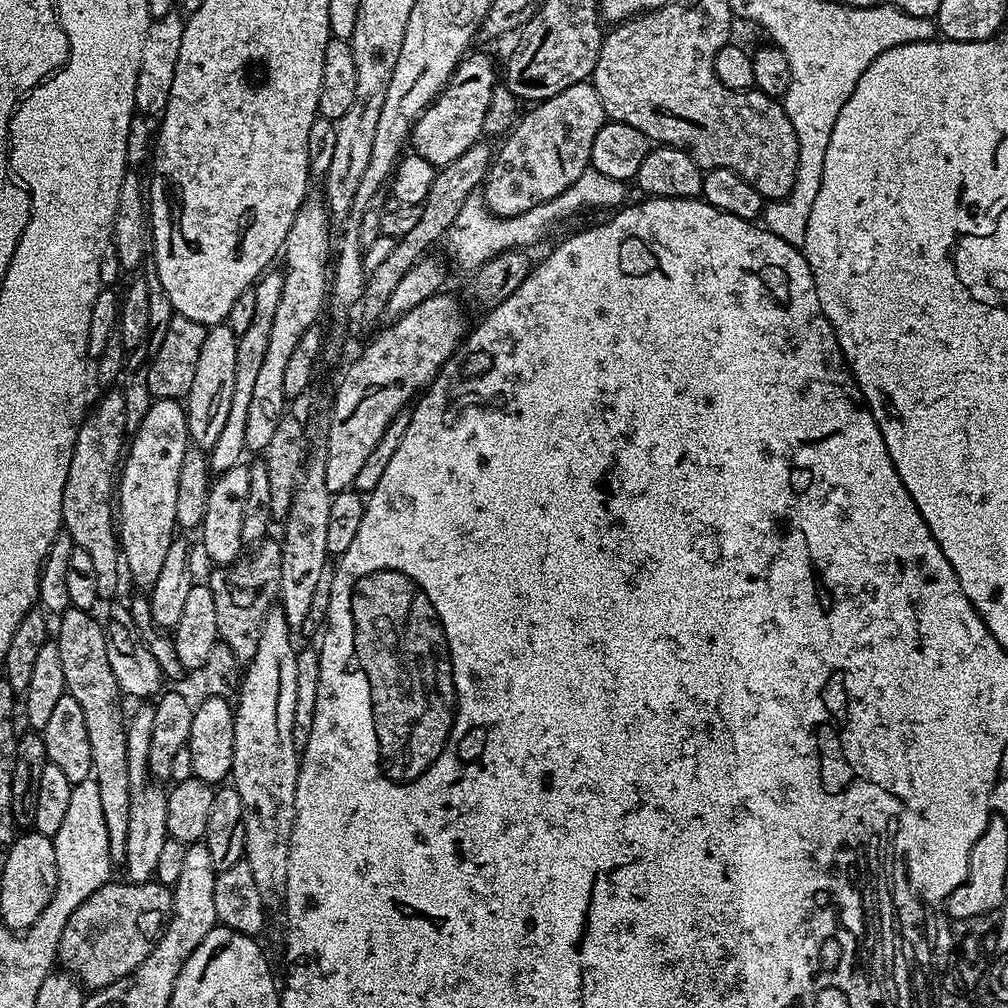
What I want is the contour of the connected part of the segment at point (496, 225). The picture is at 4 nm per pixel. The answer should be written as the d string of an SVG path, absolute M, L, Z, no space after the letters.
M473 194L470 198L466 198L458 218L454 218L446 234L446 245L448 244L448 252L458 267L475 270L490 262L490 258L503 252L515 248L531 249L531 244L538 243L547 234L548 227L553 227L556 223L554 206L551 202L534 206L517 216L495 216L484 203L483 195Z

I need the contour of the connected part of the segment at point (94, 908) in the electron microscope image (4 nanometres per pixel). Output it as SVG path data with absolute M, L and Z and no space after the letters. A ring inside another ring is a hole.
M104 884L82 902L66 922L57 959L88 990L99 990L126 978L154 950L172 917L172 891L166 884Z

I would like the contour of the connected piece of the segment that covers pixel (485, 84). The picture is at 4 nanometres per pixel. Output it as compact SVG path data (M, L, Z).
M465 55L455 65L452 75L439 95L412 126L411 151L435 166L449 164L466 154L466 150L470 150L470 146L477 143L478 137L484 131L486 106L490 106L490 98L497 83L496 64L490 57Z

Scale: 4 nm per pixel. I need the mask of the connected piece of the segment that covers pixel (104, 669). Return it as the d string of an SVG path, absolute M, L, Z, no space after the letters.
M69 607L68 613L60 620L60 633L54 636L58 646L58 654L62 654L62 670L66 674L66 692L75 698L78 706L82 706L82 714L86 714L86 738L90 738L90 754L92 755L92 776L98 786L98 798L102 798L102 818L106 818L106 838L110 838L110 854L113 861L123 861L126 854L126 830L130 830L130 770L126 764L128 730L126 712L120 709L122 693L114 672L107 658L107 638L105 625L99 624L92 617L91 611L83 608Z

